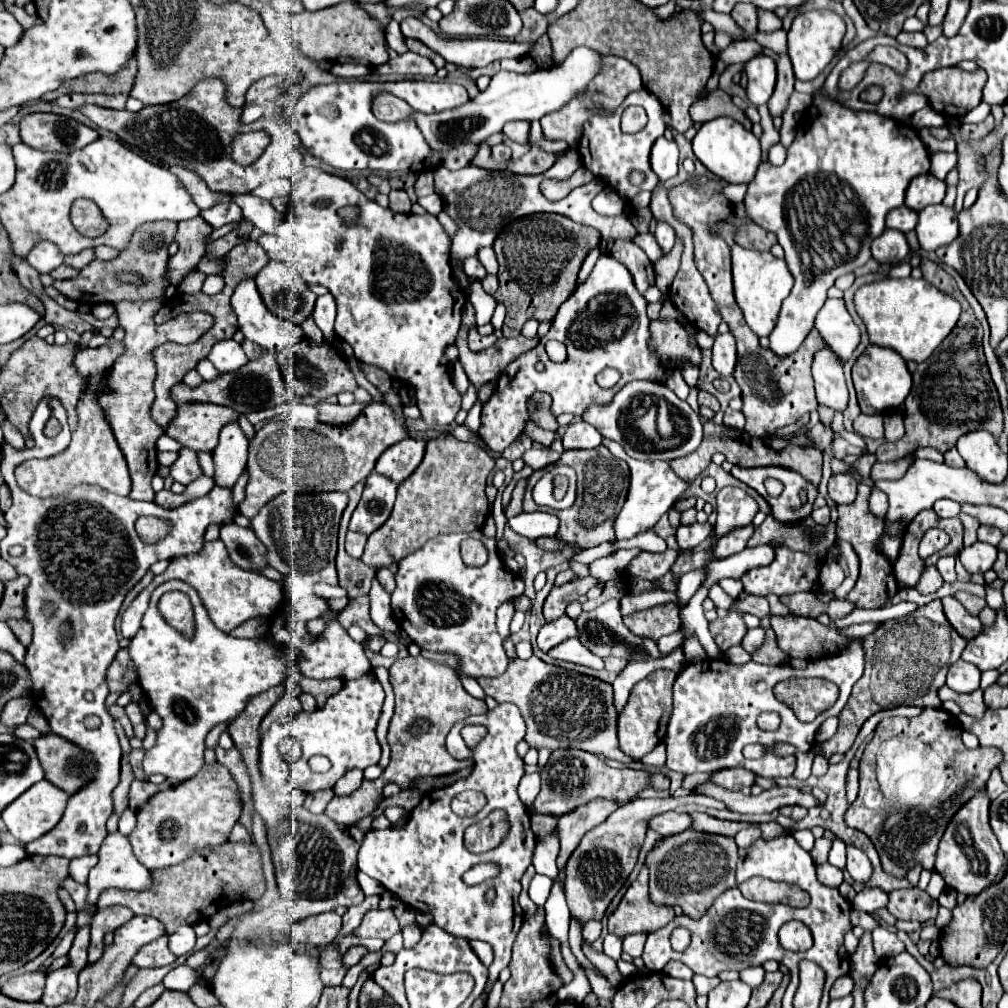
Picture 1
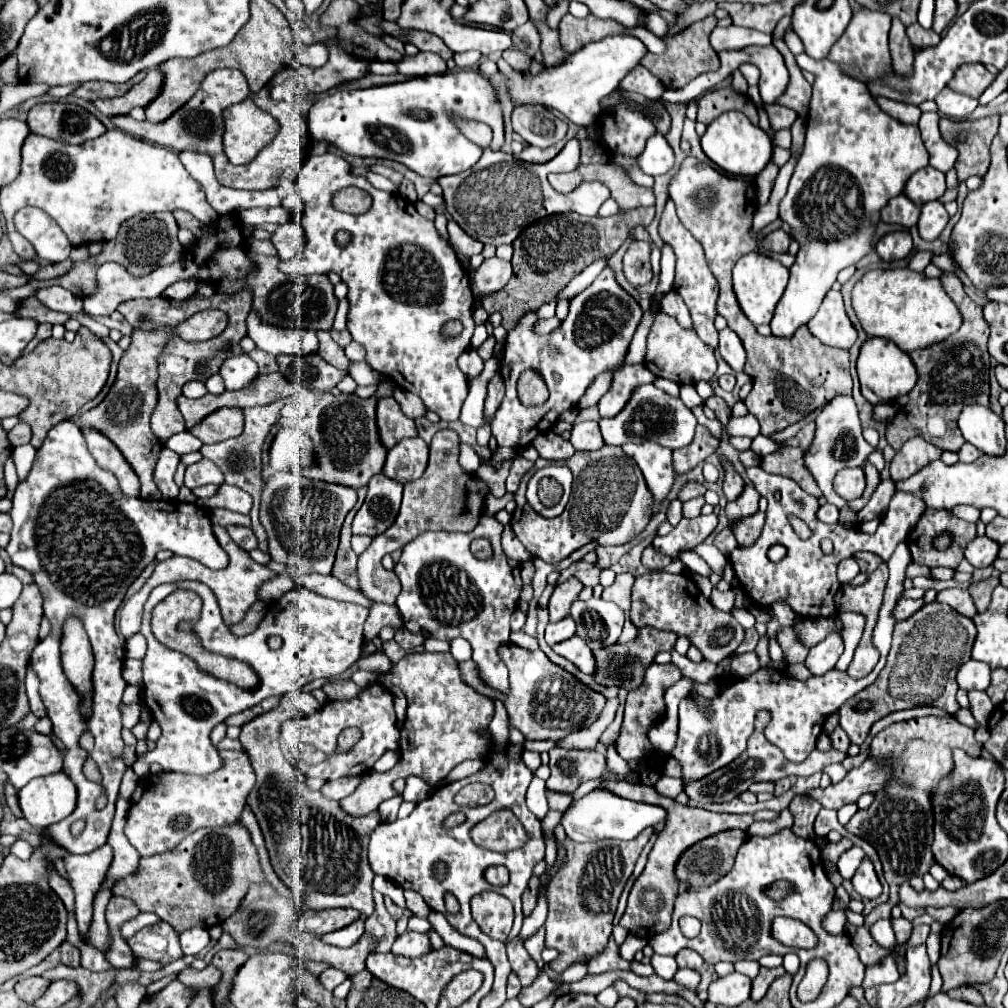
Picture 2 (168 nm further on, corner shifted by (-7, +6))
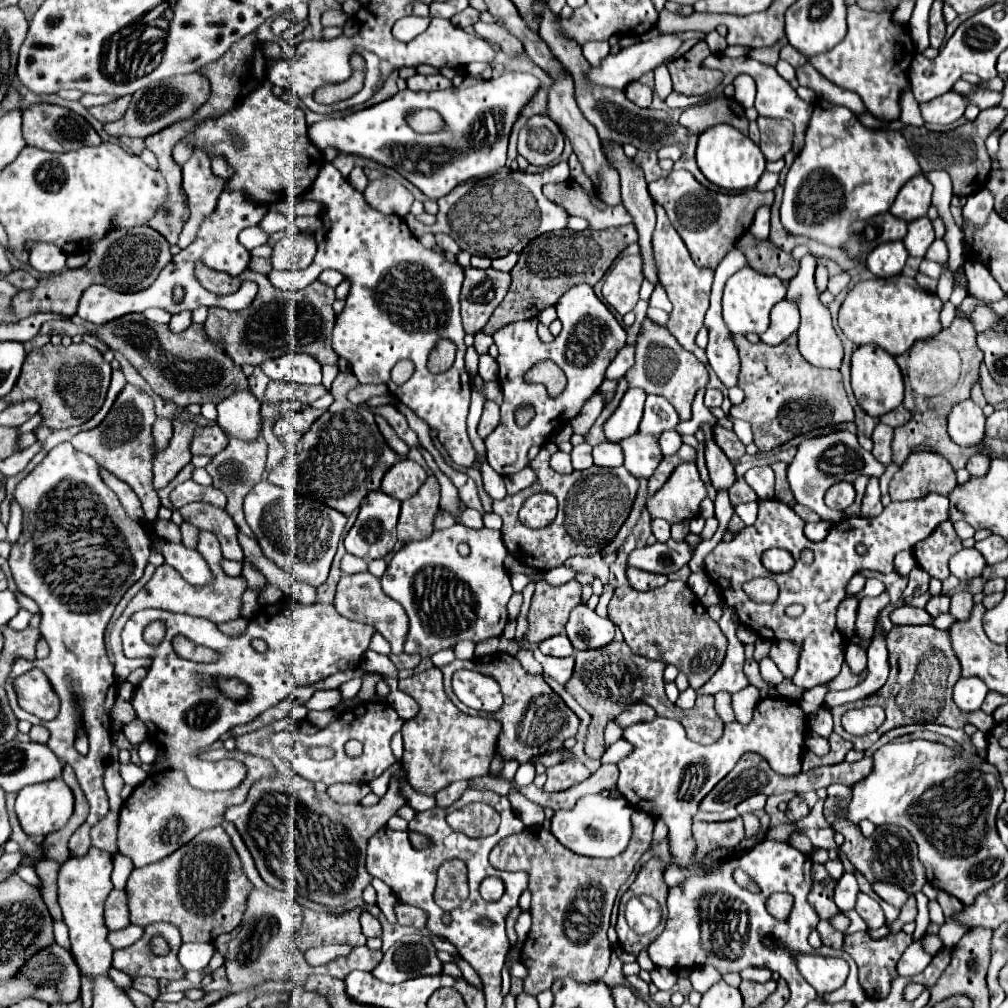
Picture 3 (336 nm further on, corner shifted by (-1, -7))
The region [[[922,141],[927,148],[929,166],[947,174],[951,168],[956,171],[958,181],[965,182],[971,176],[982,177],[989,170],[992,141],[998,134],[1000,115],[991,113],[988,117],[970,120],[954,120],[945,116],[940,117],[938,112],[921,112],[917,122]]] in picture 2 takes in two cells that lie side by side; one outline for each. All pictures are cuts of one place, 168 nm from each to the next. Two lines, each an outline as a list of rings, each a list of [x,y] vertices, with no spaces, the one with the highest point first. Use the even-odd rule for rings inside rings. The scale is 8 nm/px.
[[[921,112],[917,125],[928,151],[929,166],[947,174],[951,168],[954,168],[958,152],[941,137],[939,119],[941,117],[938,112]]]
[[[994,113],[974,121],[971,121],[969,118],[966,120],[954,120],[945,116],[939,119],[938,127],[941,137],[958,152],[956,162],[954,163],[958,181],[965,182],[967,178],[973,175],[978,175],[978,177],[982,178],[985,176],[990,166],[990,148],[992,141],[995,140],[998,134],[999,125],[1000,115]]]

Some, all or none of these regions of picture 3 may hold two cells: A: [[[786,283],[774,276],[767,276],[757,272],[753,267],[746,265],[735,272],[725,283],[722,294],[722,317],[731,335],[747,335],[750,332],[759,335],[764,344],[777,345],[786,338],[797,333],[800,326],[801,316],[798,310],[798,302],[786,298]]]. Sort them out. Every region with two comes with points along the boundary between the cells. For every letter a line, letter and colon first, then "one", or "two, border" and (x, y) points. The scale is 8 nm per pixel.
A: two, border (785, 298), (781, 299), (770, 310), (769, 323), (759, 335)

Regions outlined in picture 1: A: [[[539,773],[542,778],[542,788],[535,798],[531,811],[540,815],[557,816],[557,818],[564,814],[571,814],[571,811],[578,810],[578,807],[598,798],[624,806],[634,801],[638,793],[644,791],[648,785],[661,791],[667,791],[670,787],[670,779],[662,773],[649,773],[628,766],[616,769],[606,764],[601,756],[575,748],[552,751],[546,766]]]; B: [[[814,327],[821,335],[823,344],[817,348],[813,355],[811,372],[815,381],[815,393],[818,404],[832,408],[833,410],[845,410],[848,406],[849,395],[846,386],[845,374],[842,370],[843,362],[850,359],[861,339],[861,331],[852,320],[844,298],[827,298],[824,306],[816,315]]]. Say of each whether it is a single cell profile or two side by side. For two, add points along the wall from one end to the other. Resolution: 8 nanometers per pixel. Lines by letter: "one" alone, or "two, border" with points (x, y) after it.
A: one
B: two, border (823, 342), (833, 351), (843, 361)

